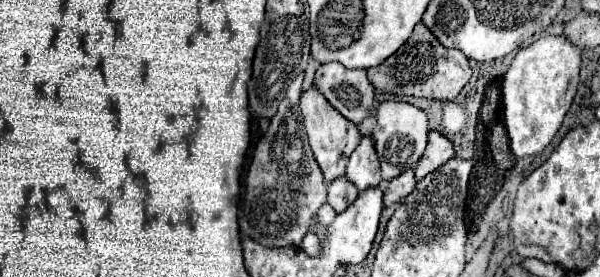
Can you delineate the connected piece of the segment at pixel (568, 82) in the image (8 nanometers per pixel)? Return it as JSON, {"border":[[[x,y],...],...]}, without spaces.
{"border":[[[543,36],[517,52],[499,84],[503,124],[513,156],[535,156],[553,140],[577,94],[579,64],[581,50],[565,36]]]}

